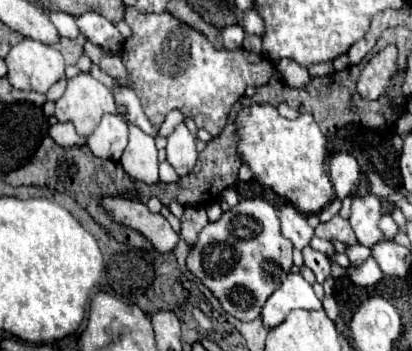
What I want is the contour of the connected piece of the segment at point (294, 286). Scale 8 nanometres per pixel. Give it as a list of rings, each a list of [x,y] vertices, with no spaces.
[[[290,272],[282,286],[274,290],[274,294],[266,300],[262,308],[262,324],[266,330],[278,326],[290,310],[304,308],[304,310],[320,310],[322,302],[316,298],[312,286],[298,274]]]

